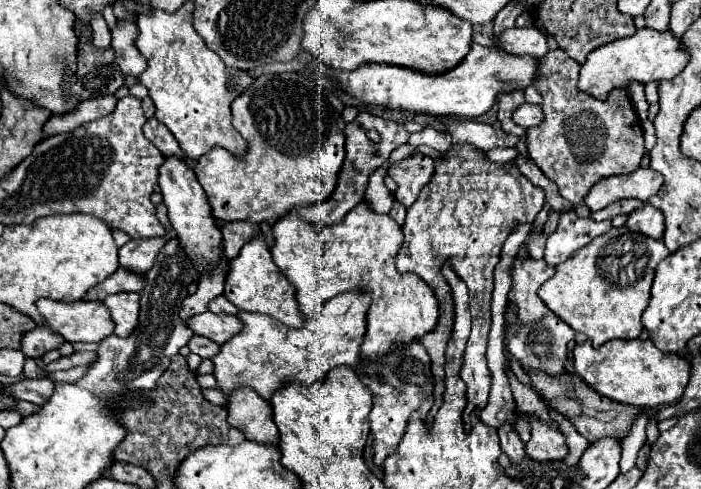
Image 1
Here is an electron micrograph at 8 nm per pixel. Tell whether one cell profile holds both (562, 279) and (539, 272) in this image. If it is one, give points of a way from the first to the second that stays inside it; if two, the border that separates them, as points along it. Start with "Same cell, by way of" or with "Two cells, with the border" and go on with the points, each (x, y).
Two cells, with the border (555, 267), (555, 274), (539, 288), (538, 295), (543, 304), (557, 318), (566, 322), (576, 331)

